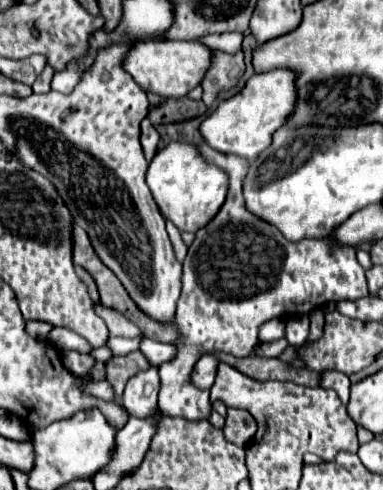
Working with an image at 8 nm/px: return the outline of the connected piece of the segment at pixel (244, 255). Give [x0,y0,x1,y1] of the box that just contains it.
[159,145,367,421]

